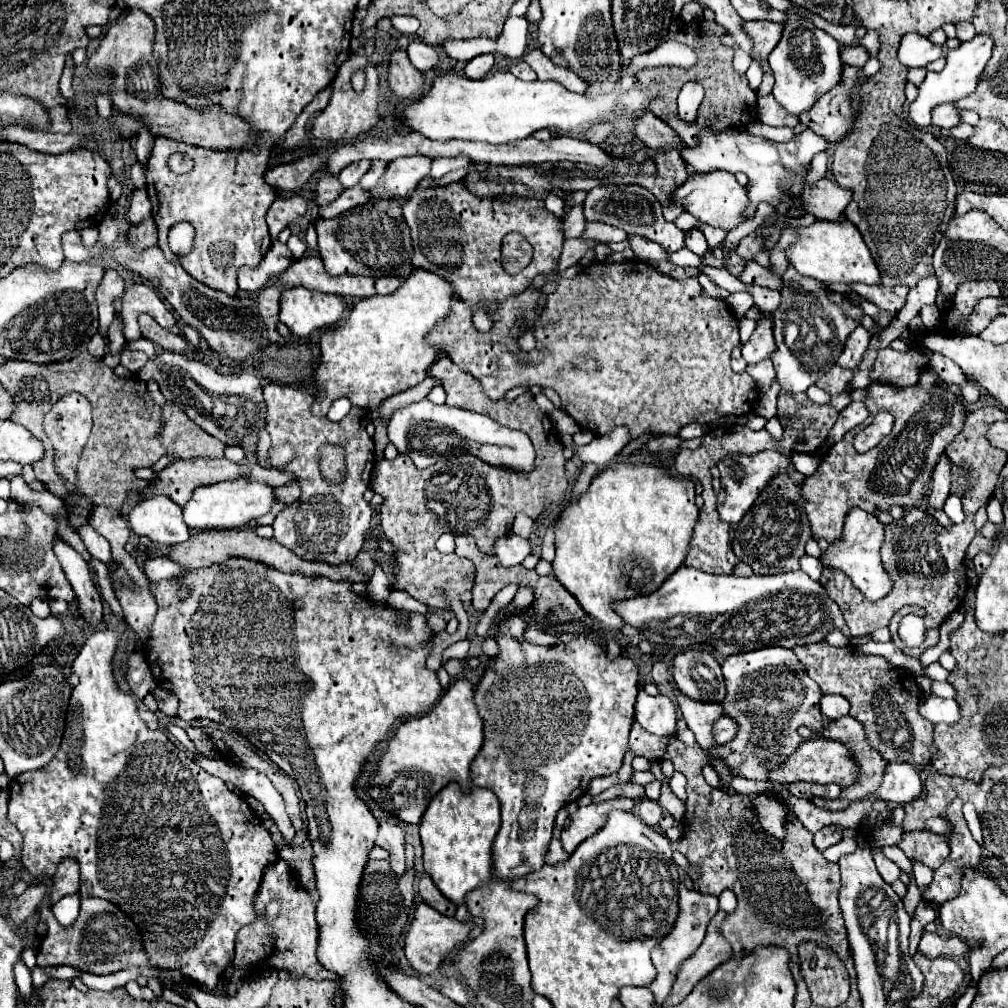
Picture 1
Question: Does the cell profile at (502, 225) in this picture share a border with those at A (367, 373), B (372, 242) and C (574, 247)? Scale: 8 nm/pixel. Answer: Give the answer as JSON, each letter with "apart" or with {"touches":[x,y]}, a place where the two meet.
{"A":{"touches":[439,276]},"B":{"touches":[410,235]},"C":{"touches":[560,255]}}

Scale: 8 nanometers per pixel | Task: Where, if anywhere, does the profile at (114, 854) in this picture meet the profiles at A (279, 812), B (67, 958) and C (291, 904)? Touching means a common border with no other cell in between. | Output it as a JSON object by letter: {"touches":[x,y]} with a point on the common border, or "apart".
{"A":{"touches":[208,772]},"B":{"touches":[128,917]},"C":{"touches":[253,908]}}

